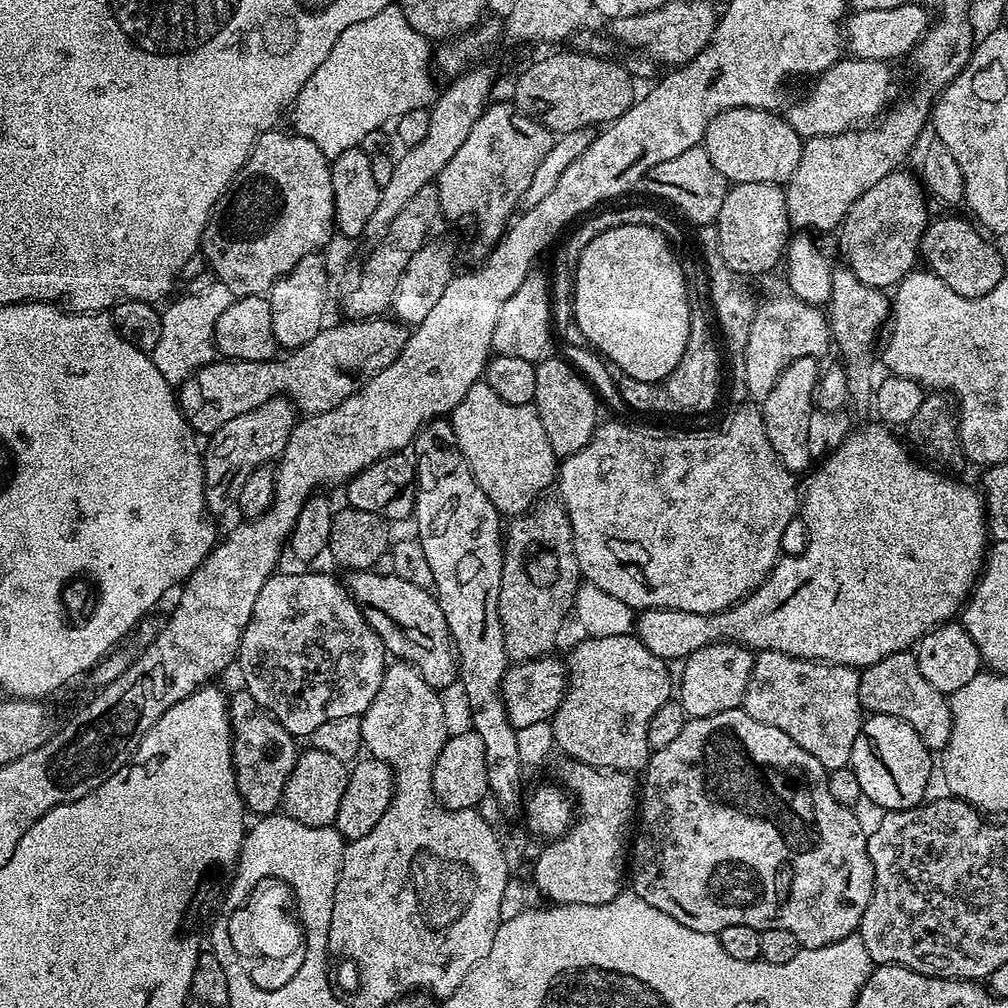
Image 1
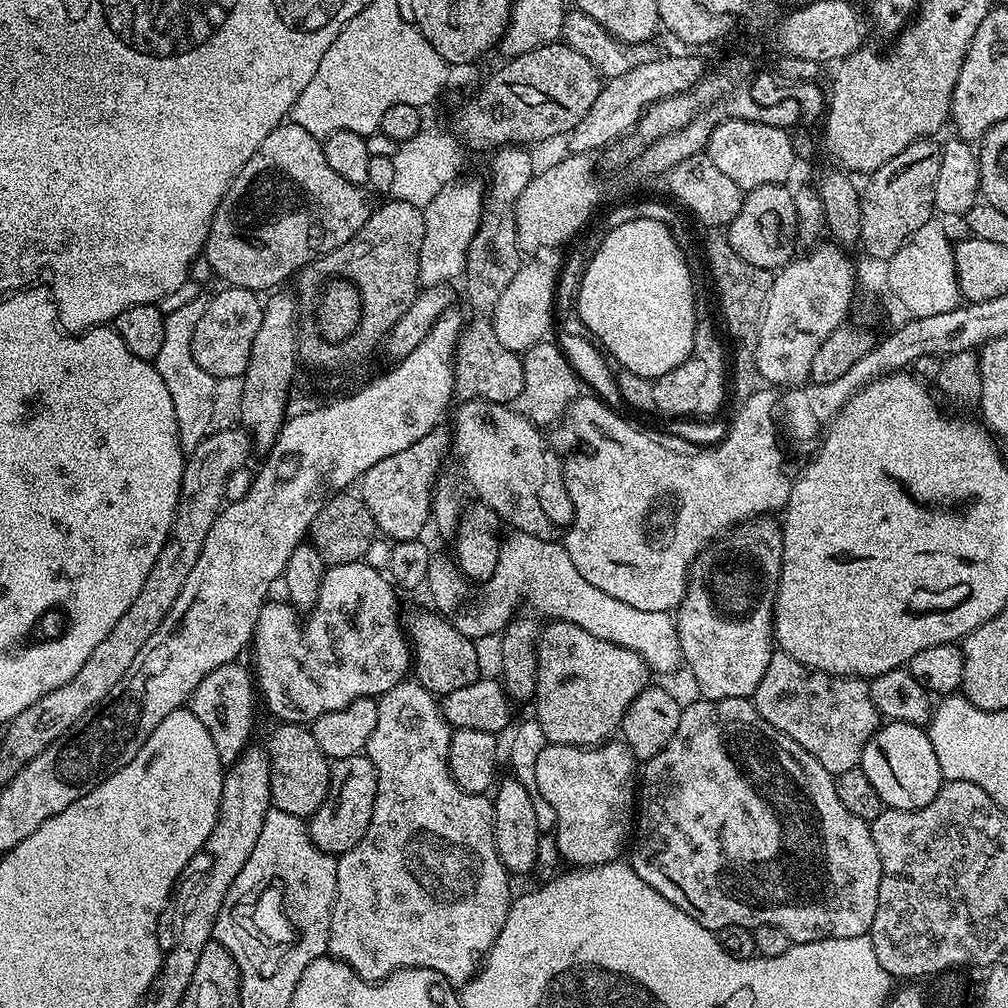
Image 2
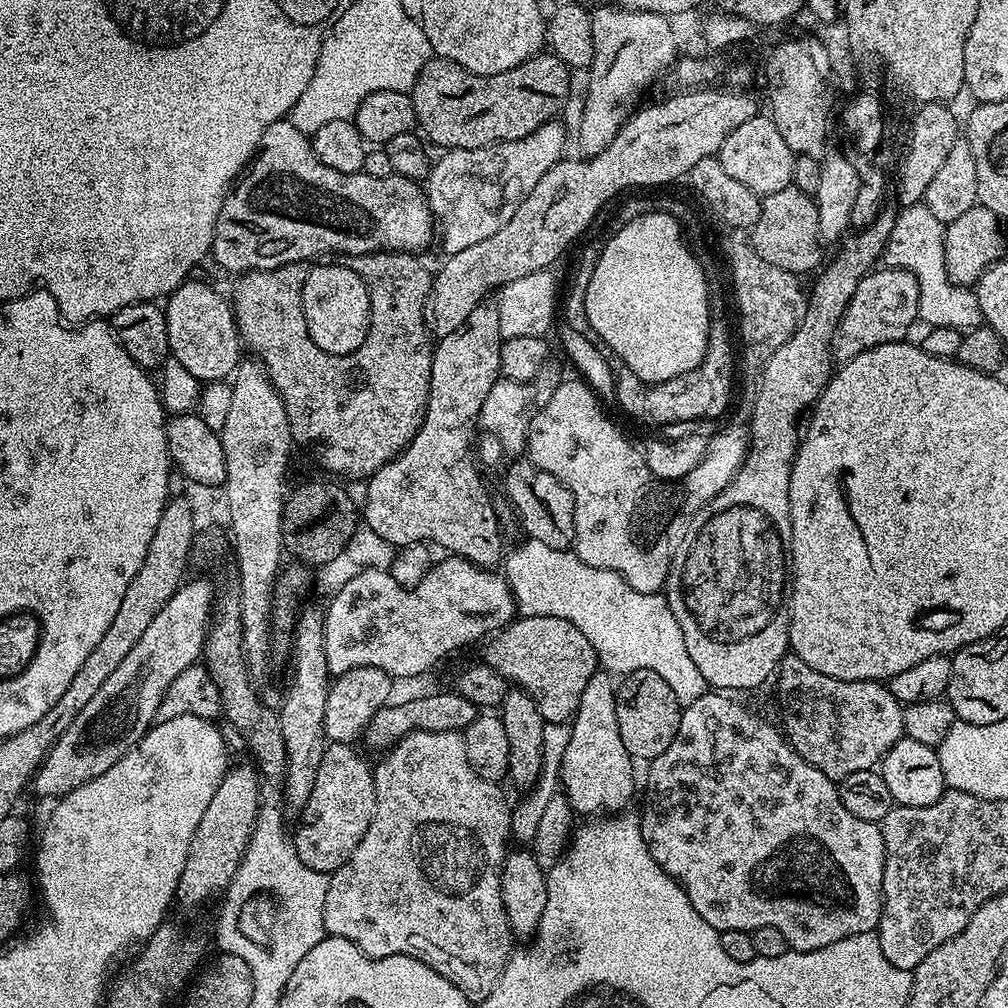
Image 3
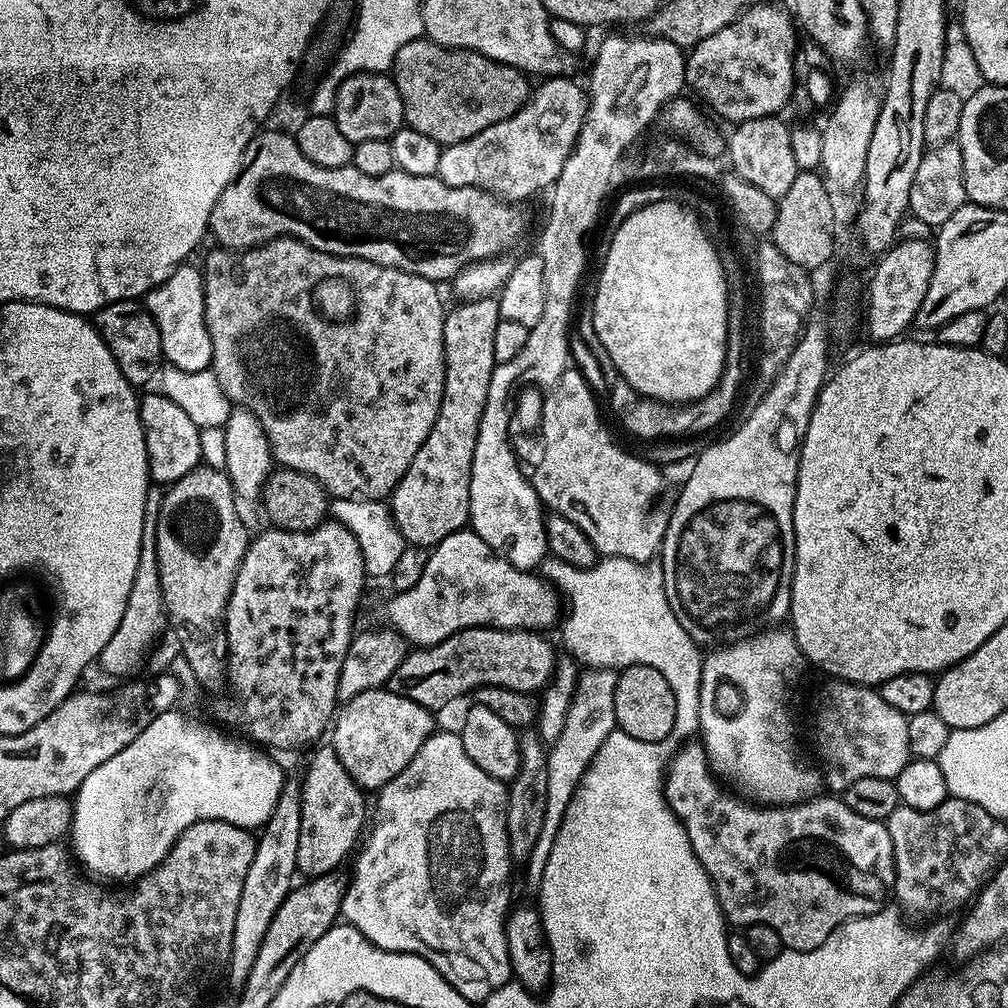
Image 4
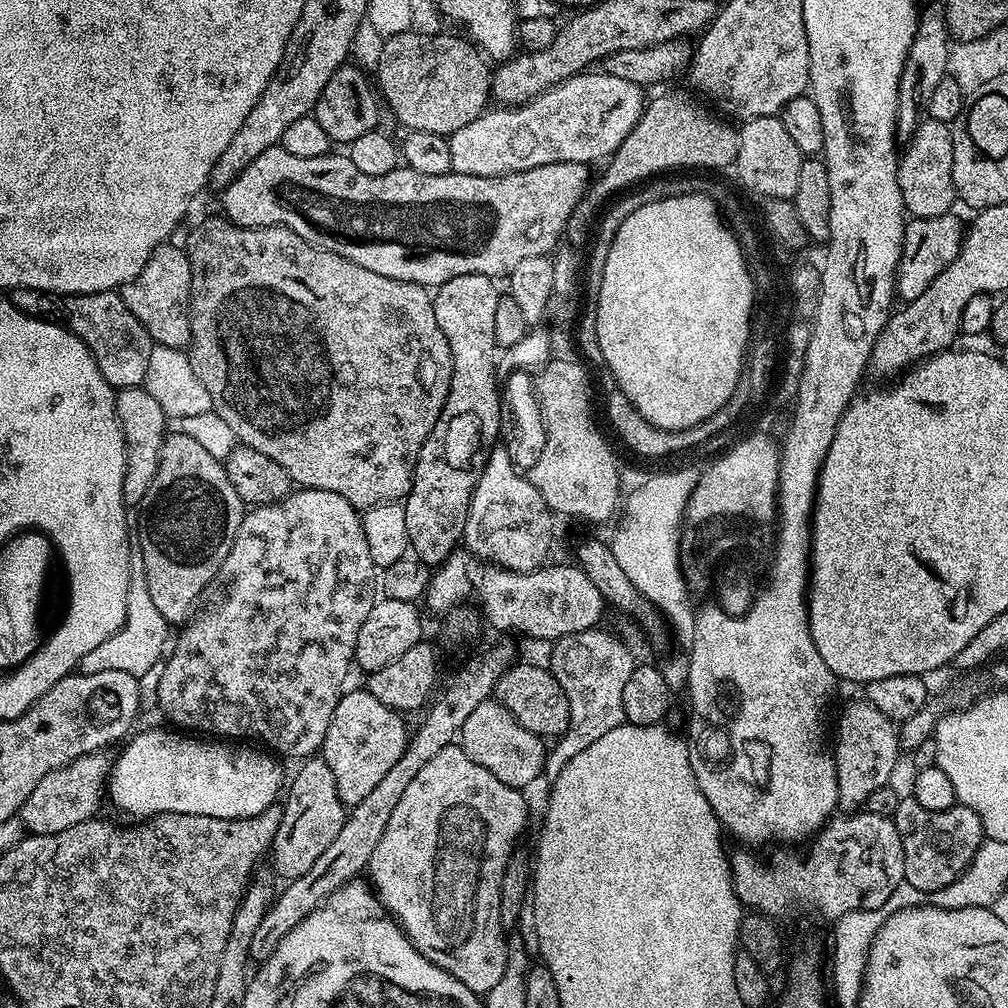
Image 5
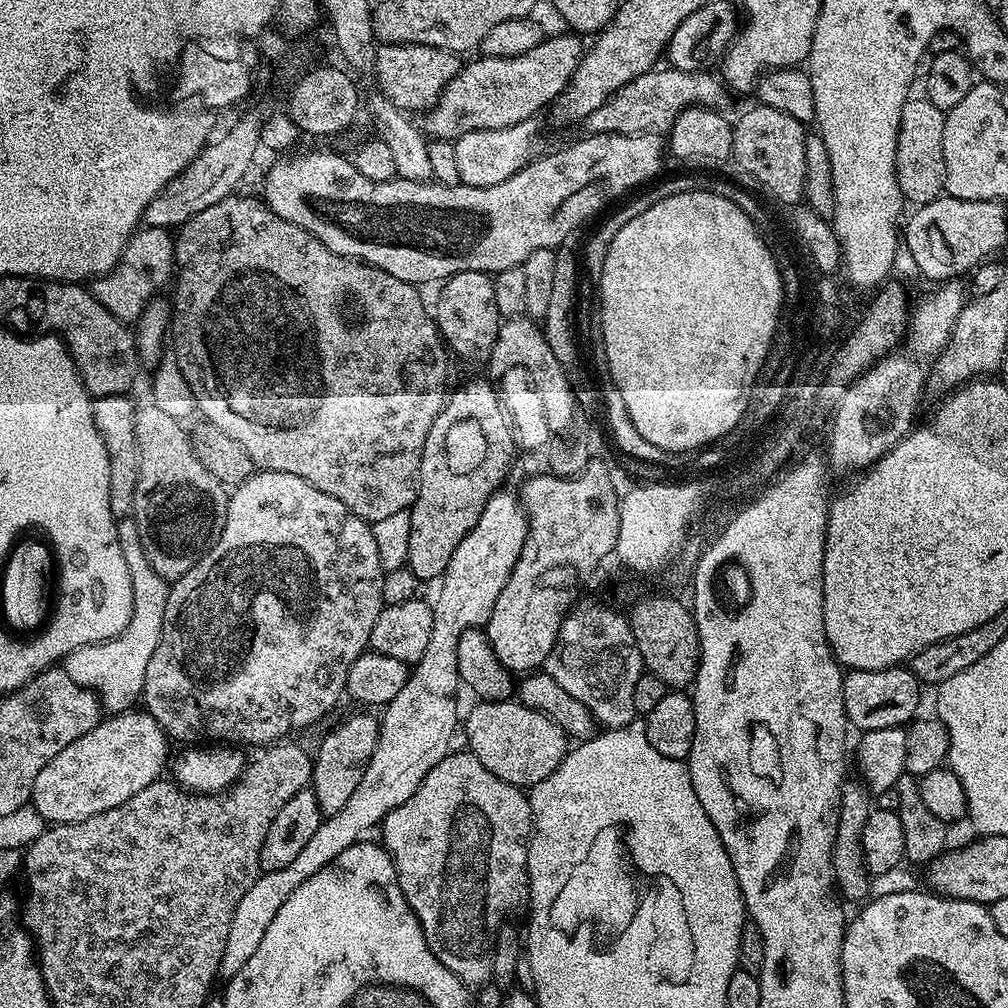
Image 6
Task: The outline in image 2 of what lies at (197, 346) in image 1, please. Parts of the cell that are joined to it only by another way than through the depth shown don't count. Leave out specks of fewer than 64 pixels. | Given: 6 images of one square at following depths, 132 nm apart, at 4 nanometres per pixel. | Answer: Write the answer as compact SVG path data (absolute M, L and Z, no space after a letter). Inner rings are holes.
M198 296L168 312L164 318L165 337L162 338L161 349L153 360L166 390L173 399L174 416L178 425L179 446L187 456L198 448L213 427L214 392L218 388L217 381L206 374L193 356L194 329L199 318L205 313L209 297Z

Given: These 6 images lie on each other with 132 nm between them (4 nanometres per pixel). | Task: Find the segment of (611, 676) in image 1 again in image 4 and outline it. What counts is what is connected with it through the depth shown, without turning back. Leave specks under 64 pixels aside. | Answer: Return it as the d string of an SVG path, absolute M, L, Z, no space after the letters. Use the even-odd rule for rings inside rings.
M467 628L429 648L409 651L398 666L398 670L394 670L390 687L392 691L418 702L418 706L426 706L433 710L452 704L459 696L466 695L468 691L469 695L477 688L502 686L506 690L536 694L549 684L558 657L557 650L552 649L552 644L546 636L539 631L526 629Z

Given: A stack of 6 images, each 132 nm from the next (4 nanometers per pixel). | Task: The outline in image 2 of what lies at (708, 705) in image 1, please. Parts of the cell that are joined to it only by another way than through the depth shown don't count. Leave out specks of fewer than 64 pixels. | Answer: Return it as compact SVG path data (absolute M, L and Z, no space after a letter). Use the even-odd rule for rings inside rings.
M753 518L731 529L715 546L701 552L691 564L688 571L688 589L679 608L675 609L676 633L680 639L680 655L683 663L688 664L692 676L696 679L696 688L701 697L706 700L721 700L722 698L752 698L755 697L758 682L762 682L762 674L766 674L766 666L770 666L770 658L774 651L774 633L772 631L772 611L776 608L776 588L780 585L782 570L782 550L784 549L784 534L779 523L772 518ZM727 556L749 556L752 560L724 560Z

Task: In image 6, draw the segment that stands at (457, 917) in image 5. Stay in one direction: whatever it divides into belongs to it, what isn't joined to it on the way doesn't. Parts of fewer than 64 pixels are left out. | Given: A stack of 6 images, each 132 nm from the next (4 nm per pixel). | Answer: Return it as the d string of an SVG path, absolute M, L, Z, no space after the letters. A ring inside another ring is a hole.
M467 750L455 752L453 751L451 754L444 756L442 762L438 762L438 766L434 766L434 770L430 770L430 774L426 774L426 778L422 778L418 790L414 790L414 794L410 794L410 798L406 798L406 802L402 802L402 806L395 808L383 820L384 840L382 839L382 846L392 856L392 861L396 867L396 880L400 884L406 902L414 910L414 914L422 926L428 949L436 955L438 962L442 962L442 966L446 966L451 970L462 983L469 986L484 983L487 985L492 978L491 960L496 932L499 930L500 925L509 919L510 916L508 915L523 900L525 903L529 899L528 841L534 832L532 807L528 804L528 796L521 789L515 788L513 784L502 782L502 778L494 778L494 774L490 774L490 770L486 770L486 766L482 766L482 762L478 762L478 758L474 758L471 752Z

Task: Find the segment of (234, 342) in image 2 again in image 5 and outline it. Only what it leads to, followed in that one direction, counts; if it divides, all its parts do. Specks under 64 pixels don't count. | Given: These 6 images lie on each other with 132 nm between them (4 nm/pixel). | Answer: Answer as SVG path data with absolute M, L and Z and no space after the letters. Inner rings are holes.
M165 242L156 248L151 258L144 263L144 268L138 274L138 278L134 278L124 285L122 295L126 306L130 306L130 314L134 314L134 318L138 318L138 322L142 322L142 326L146 326L153 345L161 344L184 350L192 342L192 331L190 330L192 315L188 309L192 297L192 275L190 274L187 251L183 247L181 249L175 248L174 245L175 243Z

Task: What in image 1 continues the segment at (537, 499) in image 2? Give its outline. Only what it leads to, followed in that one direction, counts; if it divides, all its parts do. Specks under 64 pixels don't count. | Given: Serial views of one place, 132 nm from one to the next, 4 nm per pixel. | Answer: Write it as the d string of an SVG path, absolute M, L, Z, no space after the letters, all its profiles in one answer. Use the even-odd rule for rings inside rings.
M477 382L474 386L470 386L470 390L466 390L466 398L462 398L462 402L458 402L458 406L450 413L450 436L453 436L451 439L454 441L454 447L463 456L464 461L467 462L468 469L472 472L472 477L478 482L482 494L486 494L486 498L490 498L492 505L505 517L515 518L521 516L523 512L527 512L533 504L537 503L547 493L544 491L551 484L553 487L554 481L557 479L558 457L550 446L550 438L546 438L546 429L542 427L542 418L538 414L538 410L532 404L511 404L510 402L506 402L486 382Z

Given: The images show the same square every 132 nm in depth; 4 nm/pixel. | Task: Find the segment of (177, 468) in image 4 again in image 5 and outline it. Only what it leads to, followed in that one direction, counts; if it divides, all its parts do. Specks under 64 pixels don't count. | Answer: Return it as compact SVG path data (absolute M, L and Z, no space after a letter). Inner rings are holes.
M141 386L138 388L121 388L116 393L116 413L122 426L124 445L126 446L126 478L124 479L124 503L139 506L154 474L158 470L160 451L166 435L165 414L158 401Z

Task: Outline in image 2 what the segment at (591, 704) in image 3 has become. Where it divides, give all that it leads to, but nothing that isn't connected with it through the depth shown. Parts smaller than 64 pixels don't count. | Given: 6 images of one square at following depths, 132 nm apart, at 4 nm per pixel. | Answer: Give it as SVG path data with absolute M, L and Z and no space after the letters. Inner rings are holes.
M608 740L591 749L580 749L565 744L548 744L538 752L533 769L533 785L539 799L550 804L556 811L554 835L563 861L567 863L570 861L573 863L571 865L577 867L592 867L608 864L619 857L620 852L617 849L623 844L627 832L629 835L634 816L635 778L637 781L638 762L628 745L620 740Z

